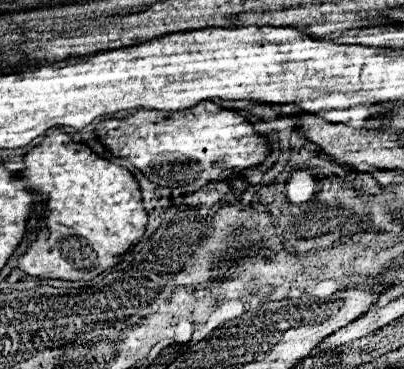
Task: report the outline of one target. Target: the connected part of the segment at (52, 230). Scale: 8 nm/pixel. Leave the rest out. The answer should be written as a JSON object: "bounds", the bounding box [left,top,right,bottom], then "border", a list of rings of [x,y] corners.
{"bounds":[19,132,147,280],"border":[[[53,132],[43,138],[31,152],[23,158],[25,168],[19,172],[19,178],[27,184],[27,188],[35,194],[47,194],[43,200],[45,206],[45,226],[39,228],[37,238],[29,244],[27,252],[19,258],[19,268],[37,278],[61,278],[61,280],[91,280],[103,270],[115,266],[121,256],[139,242],[145,232],[147,212],[141,204],[141,190],[131,176],[131,172],[123,166],[115,166],[105,158],[97,156],[87,144],[75,142],[69,134]]]}

